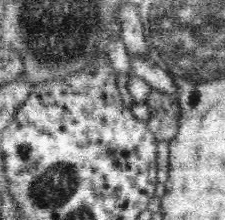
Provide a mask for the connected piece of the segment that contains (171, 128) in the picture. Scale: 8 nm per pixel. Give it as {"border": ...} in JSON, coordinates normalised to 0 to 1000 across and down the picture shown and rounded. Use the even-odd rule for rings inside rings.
{"border":[[[676,405],[649,477],[667,500],[667,541],[658,541],[653,564],[689,627],[707,645],[751,645],[773,632],[796,582],[791,445],[773,450],[742,423]]]}

